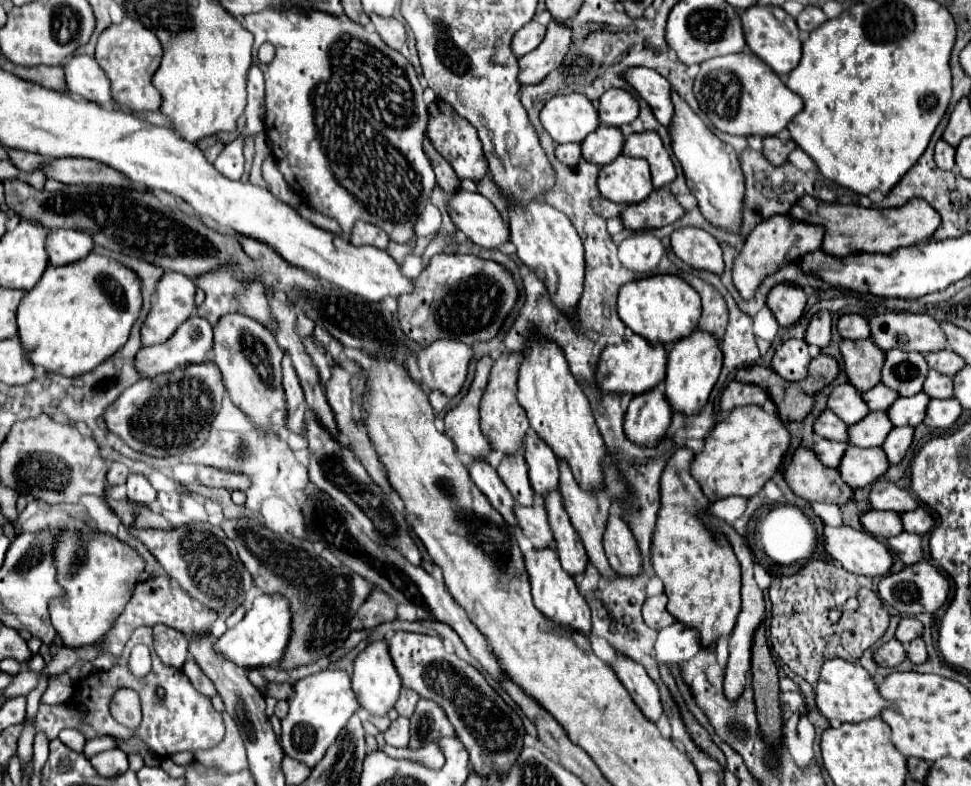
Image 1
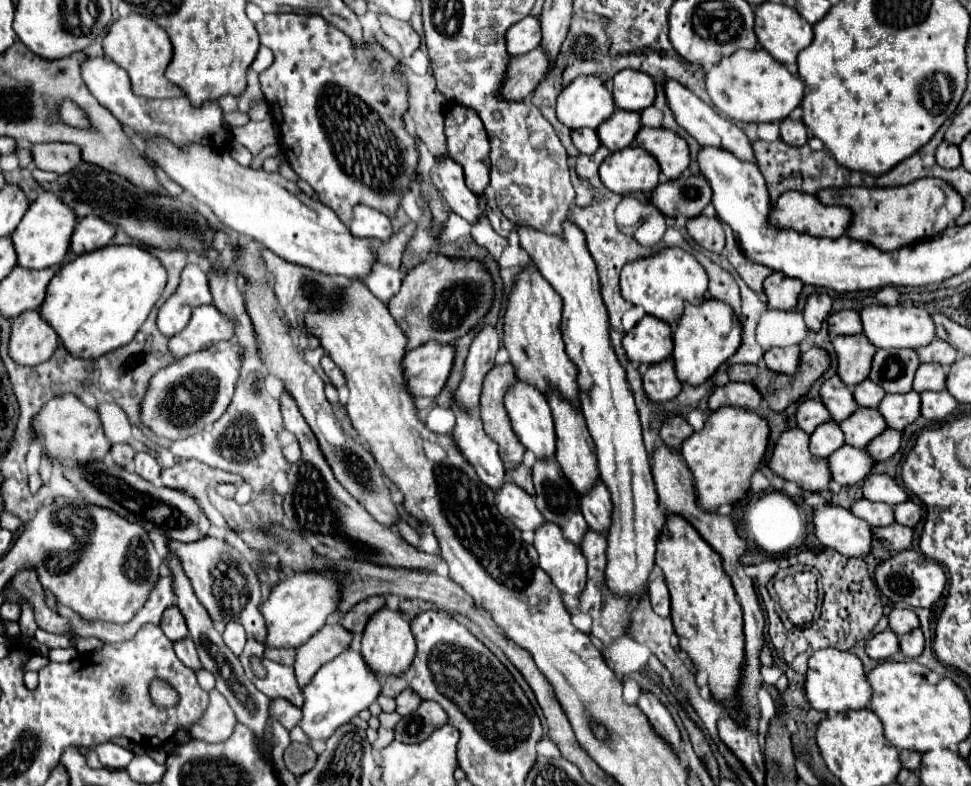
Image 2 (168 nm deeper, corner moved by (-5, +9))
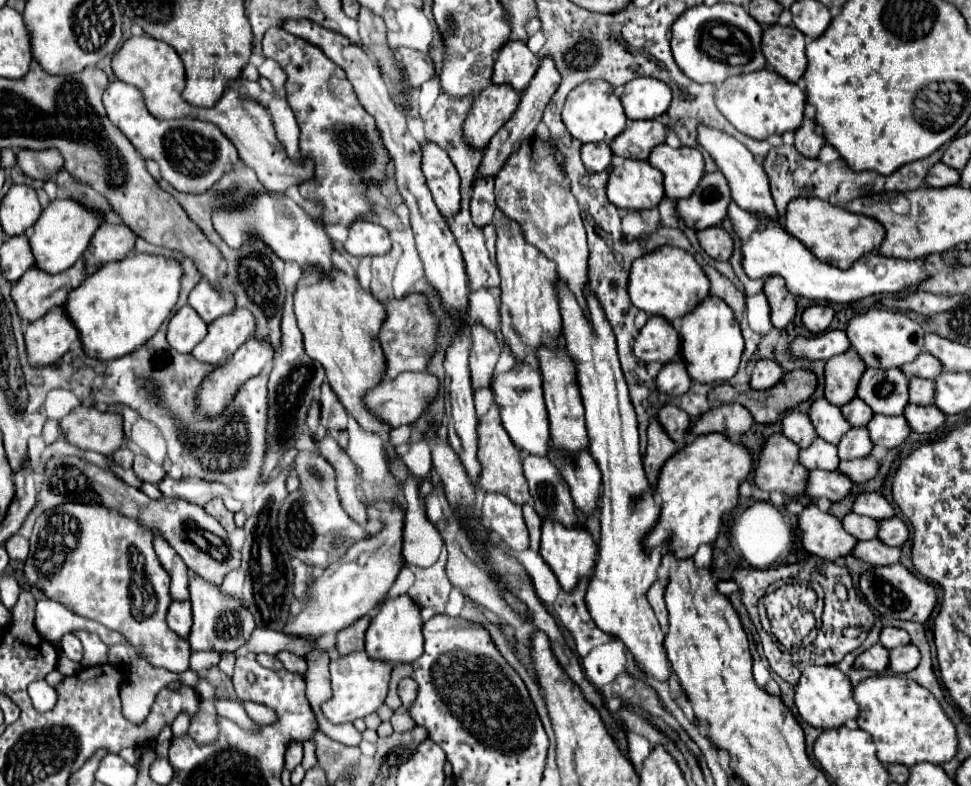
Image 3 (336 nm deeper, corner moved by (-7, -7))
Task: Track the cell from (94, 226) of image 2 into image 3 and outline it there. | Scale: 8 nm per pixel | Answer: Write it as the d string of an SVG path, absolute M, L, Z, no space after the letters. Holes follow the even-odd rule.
M104 222L92 236L86 252L86 272L94 274L104 262L116 262L126 258L134 250L136 234L126 224Z

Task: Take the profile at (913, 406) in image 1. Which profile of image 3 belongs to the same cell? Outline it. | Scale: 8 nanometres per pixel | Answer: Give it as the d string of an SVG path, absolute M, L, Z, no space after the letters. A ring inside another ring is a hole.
M874 414L872 420L866 424L870 440L876 446L884 446L884 448L894 448L898 444L902 444L906 440L906 436L910 434L910 428L904 420L904 416L882 416L882 414Z

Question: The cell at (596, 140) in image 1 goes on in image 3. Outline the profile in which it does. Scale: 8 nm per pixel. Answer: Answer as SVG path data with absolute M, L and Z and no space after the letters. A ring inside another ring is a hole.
M636 120L614 138L612 152L632 160L648 160L654 146L664 144L666 126L658 120Z

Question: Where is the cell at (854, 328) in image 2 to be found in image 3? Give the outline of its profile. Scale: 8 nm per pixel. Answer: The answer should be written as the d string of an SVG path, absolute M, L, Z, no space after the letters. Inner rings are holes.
M828 330L824 334L816 334L812 338L796 336L788 344L788 352L800 360L830 360L832 356L844 354L850 348L850 342L842 330Z

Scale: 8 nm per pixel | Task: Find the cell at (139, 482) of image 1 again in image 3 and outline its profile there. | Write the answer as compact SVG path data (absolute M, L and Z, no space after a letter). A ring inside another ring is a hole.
M136 454L134 456L134 472L142 482L150 482L150 484L158 484L164 478L164 468L156 462L152 462L148 456L144 454Z

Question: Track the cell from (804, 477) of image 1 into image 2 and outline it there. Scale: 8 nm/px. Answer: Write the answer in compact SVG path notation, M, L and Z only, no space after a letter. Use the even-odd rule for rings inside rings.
M792 428L780 436L772 458L768 460L770 470L774 470L784 480L796 482L800 488L810 492L822 492L830 488L830 468L826 460L816 458L810 448L810 436L800 428Z

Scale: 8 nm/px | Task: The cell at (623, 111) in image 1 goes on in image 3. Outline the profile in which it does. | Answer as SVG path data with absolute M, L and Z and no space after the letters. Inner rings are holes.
M644 76L630 80L620 98L630 120L652 120L668 110L672 90L662 80Z

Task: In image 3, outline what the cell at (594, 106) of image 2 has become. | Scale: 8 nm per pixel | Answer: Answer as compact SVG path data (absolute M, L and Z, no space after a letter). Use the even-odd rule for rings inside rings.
M588 80L584 84L578 84L572 88L572 92L566 98L562 120L568 128L568 132L578 138L580 142L606 142L610 144L620 132L626 128L626 114L620 104L620 98L614 94L614 86L610 86L606 80Z

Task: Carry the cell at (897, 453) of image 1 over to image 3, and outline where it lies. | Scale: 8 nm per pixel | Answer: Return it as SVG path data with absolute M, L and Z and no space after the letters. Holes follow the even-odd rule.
M872 456L860 458L860 460L850 460L850 462L840 462L838 464L838 472L842 472L844 476L848 476L854 484L862 484L868 482L870 478L876 476L878 472L878 460Z

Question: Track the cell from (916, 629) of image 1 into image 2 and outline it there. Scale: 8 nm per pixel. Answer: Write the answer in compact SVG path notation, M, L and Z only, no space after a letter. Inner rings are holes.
M892 610L892 614L890 614L890 628L898 636L902 636L906 632L912 632L918 626L920 626L920 620L918 620L918 616L912 610Z

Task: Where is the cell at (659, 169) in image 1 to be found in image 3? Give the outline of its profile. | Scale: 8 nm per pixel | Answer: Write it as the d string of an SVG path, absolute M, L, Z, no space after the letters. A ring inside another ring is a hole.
M660 144L652 150L648 162L664 174L666 196L680 200L688 198L702 174L704 174L704 158L696 148L670 148L668 144Z

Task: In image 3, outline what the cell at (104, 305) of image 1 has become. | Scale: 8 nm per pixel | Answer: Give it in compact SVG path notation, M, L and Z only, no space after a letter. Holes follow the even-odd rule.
M130 254L120 262L104 264L70 292L66 312L80 332L90 358L112 360L130 354L152 338L168 318L180 294L182 266L166 256Z

